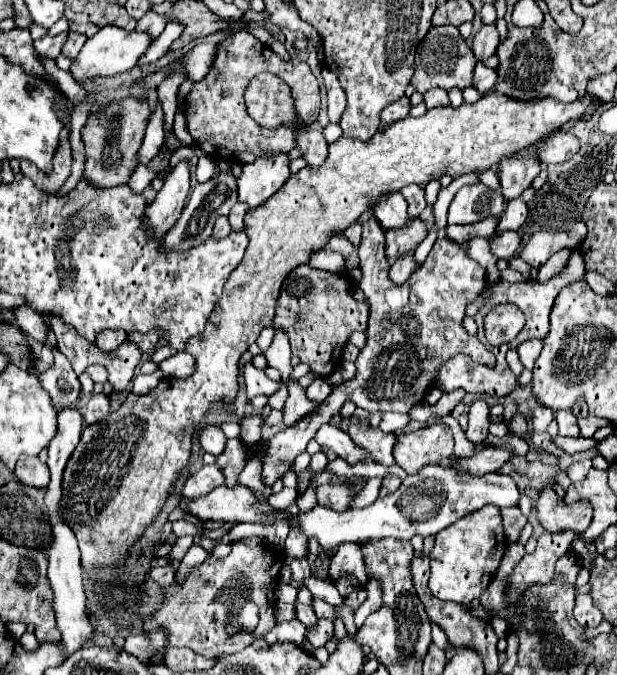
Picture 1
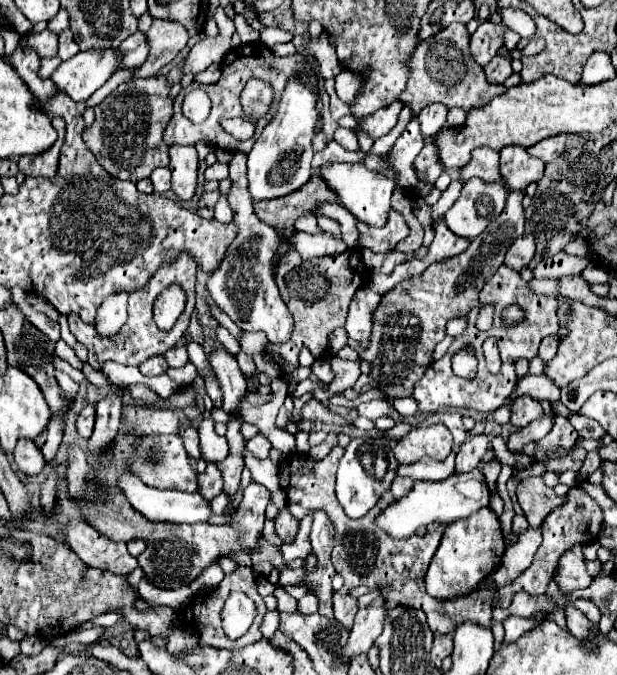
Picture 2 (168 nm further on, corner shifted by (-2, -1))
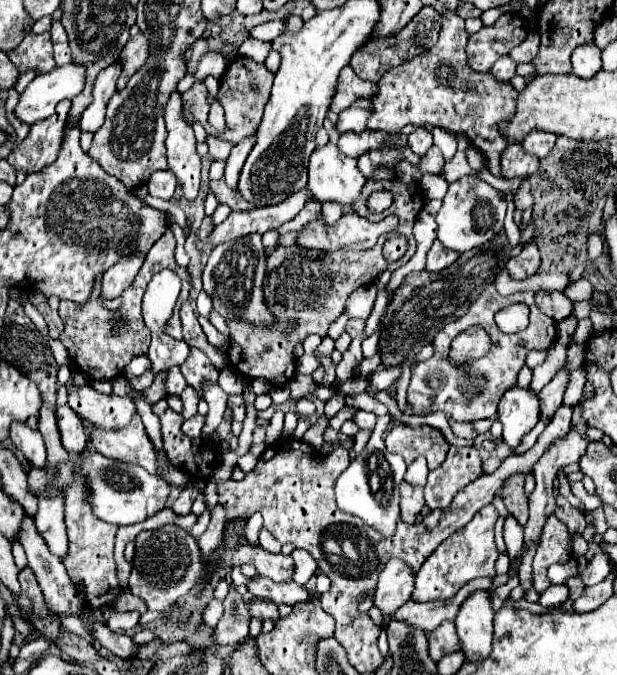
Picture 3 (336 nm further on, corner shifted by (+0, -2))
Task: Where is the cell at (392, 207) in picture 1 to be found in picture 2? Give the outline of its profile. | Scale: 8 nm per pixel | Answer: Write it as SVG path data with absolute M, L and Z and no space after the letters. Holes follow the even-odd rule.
M330 163L320 167L320 177L326 183L326 187L336 195L336 201L346 207L358 221L366 225L380 227L384 225L390 209L390 197L394 189L394 181L366 169L362 163Z

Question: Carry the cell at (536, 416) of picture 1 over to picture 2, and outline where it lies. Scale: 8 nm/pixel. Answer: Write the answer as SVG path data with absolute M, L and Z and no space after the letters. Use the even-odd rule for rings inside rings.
M522 395L522 397L516 397L512 401L512 415L510 415L510 423L518 429L526 427L528 423L532 423L536 417L540 417L540 413L544 413L542 405L532 399L530 395Z

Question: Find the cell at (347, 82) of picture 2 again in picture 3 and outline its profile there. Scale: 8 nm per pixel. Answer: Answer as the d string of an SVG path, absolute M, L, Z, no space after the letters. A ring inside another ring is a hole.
M358 98L358 102L354 102L350 108L346 108L340 118L338 118L338 130L340 132L364 132L366 128L366 120L370 120L370 110L374 110L370 106L370 98Z

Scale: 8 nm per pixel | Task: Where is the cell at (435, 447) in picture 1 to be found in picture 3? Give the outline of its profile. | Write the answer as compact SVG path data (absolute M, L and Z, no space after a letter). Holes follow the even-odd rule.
M396 424L386 436L386 448L390 452L402 454L408 464L414 462L418 456L426 456L428 468L434 470L444 462L450 444L436 428L408 428L404 424Z

